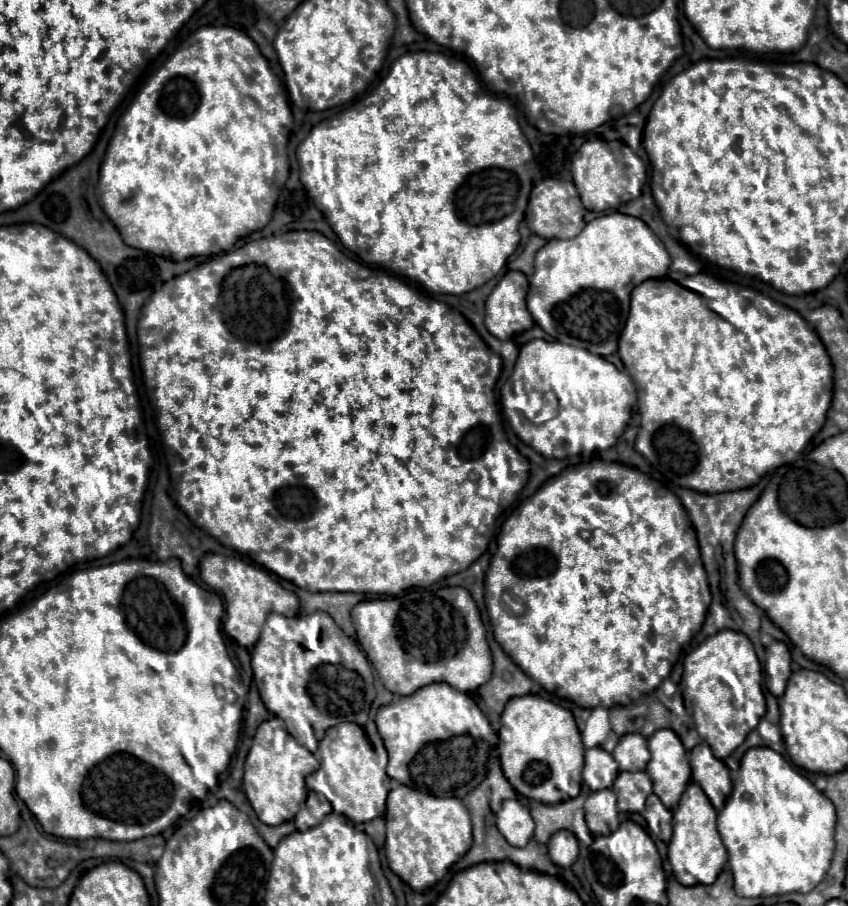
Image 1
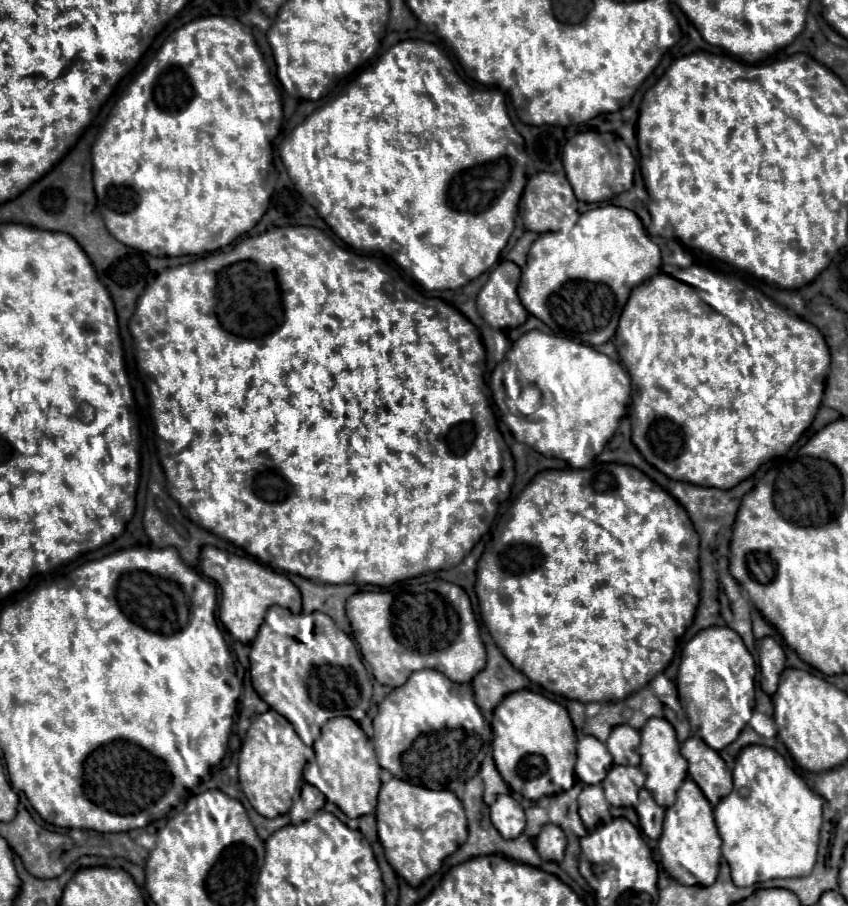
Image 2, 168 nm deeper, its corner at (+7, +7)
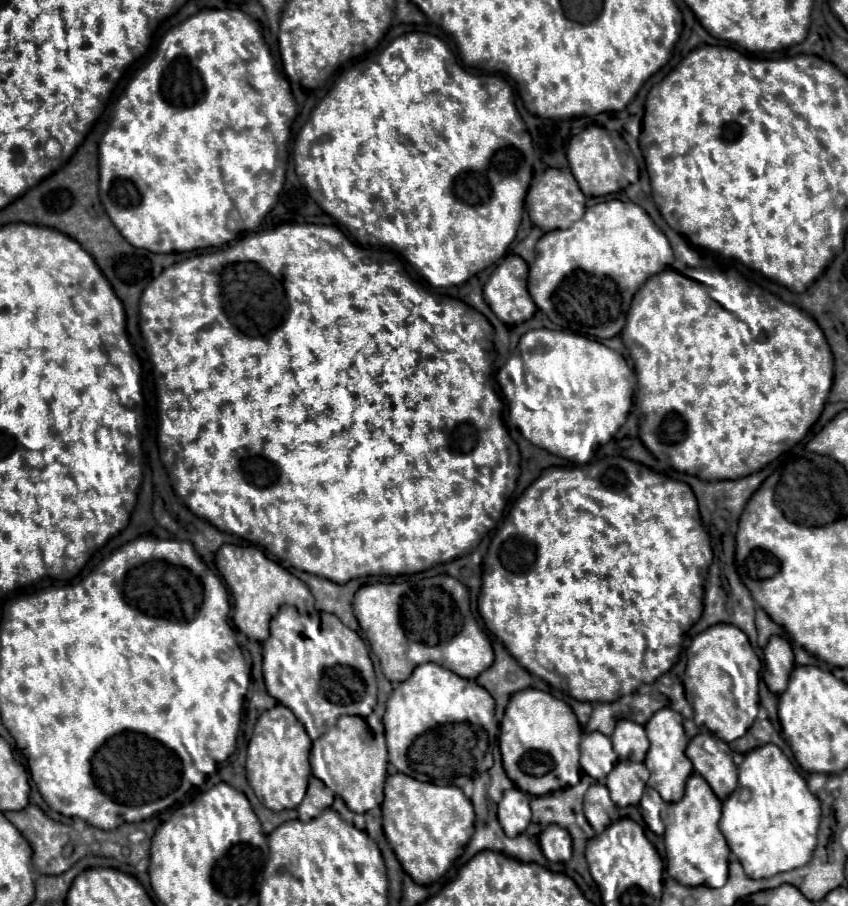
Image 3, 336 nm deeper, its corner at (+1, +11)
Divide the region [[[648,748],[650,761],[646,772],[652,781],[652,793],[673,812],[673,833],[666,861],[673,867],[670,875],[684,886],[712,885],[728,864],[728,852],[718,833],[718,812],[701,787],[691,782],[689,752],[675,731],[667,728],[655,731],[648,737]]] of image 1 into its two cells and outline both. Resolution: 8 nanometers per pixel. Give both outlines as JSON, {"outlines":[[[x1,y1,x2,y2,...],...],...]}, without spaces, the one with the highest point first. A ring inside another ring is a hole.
{"outlines":[[[667,728,659,729,648,737,648,748,650,761,646,767,646,772,652,781,652,793,657,795,657,798,661,800,661,803,667,809,674,812,678,807,682,794,684,794,692,779,689,752,683,746,675,731]],[[690,782,679,800,676,811,673,812,673,833,668,843,669,852,667,852,666,861,667,865,671,863,673,867,673,874,670,872,671,877,674,877,681,885,712,885,722,870,727,867,728,852,718,833,717,816,718,812,712,807,712,803,701,787,695,782]]]}

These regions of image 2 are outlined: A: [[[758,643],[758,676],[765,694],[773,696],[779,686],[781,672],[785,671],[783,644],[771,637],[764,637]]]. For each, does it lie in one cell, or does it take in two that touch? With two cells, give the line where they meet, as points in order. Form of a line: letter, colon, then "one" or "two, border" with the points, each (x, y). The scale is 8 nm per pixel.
A: one

